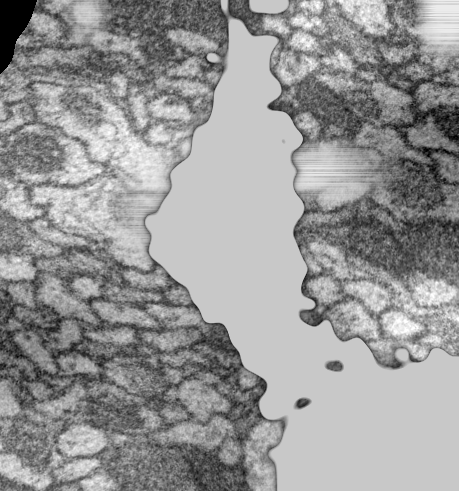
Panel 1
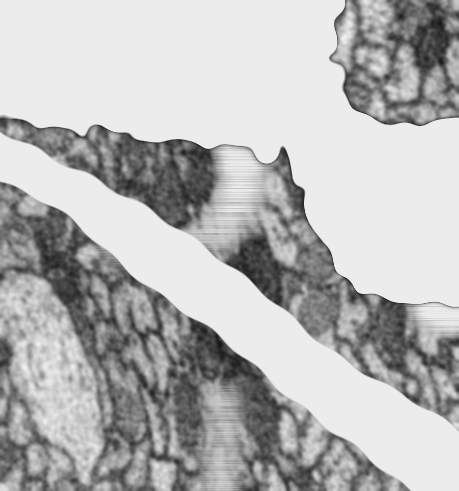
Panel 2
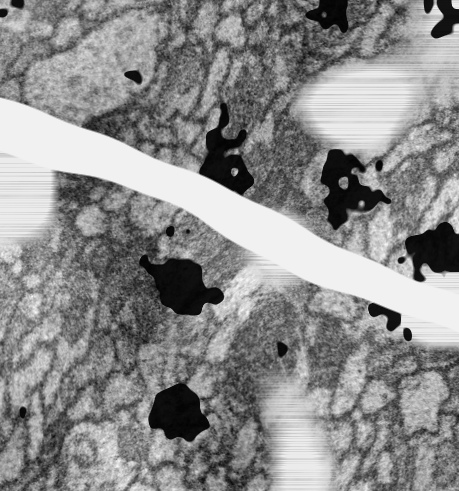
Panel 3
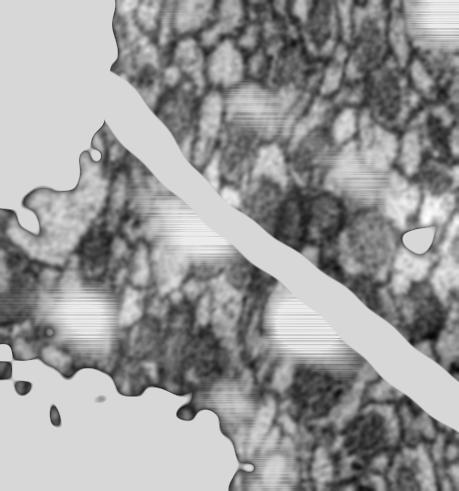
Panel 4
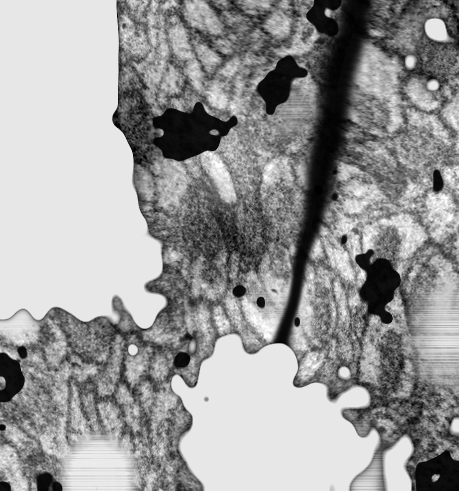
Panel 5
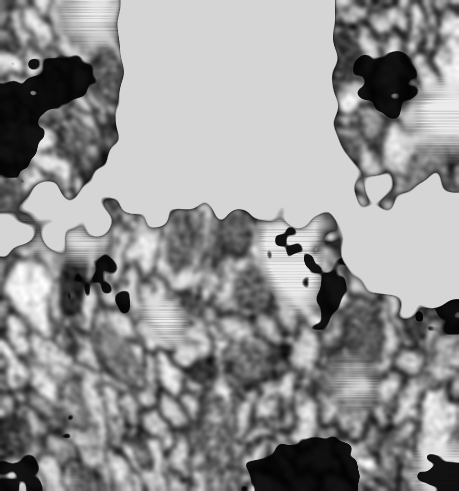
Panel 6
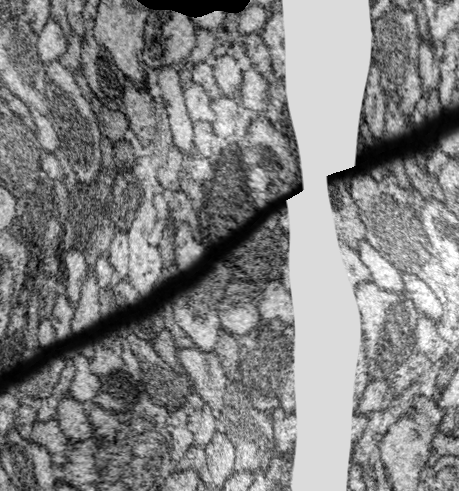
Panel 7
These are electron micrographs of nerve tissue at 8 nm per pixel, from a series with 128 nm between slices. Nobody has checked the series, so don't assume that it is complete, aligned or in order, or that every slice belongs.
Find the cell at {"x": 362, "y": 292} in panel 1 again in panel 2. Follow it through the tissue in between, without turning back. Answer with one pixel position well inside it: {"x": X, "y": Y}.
{"x": 167, "y": 308}

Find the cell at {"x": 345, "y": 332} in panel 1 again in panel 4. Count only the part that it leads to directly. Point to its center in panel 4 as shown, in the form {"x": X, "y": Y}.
{"x": 171, "y": 270}

